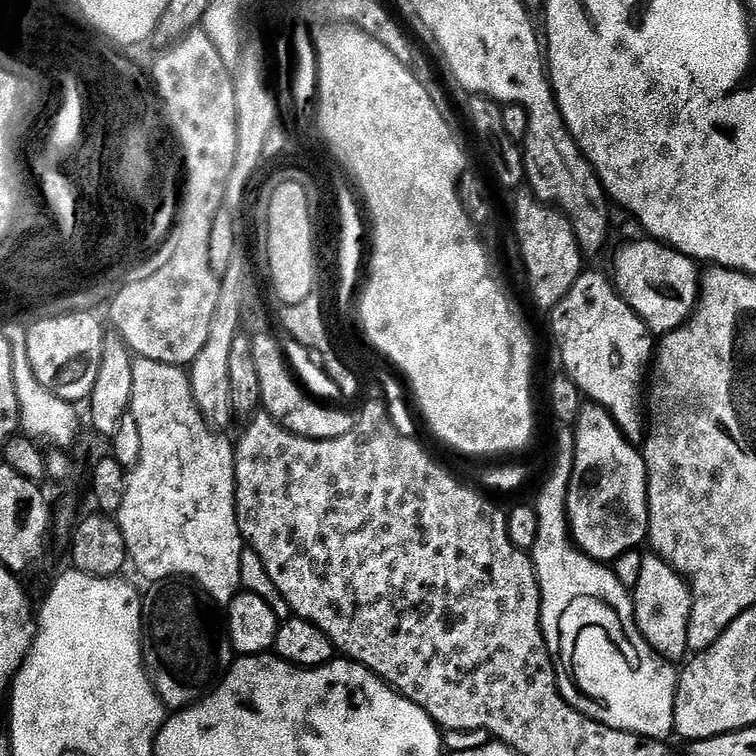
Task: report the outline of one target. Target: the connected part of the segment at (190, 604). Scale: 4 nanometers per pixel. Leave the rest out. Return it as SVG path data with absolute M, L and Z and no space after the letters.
M187 578L158 580L142 596L144 666L169 709L179 710L204 699L232 666L234 653L222 612L199 584Z

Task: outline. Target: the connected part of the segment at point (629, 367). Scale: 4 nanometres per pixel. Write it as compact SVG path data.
M607 271L581 272L570 294L566 294L566 298L562 298L562 302L551 309L550 316L552 332L556 335L557 346L560 347L560 360L564 363L563 371L593 405L604 408L612 415L614 422L629 440L643 441L646 435L646 377L654 360L654 333L620 297L611 275Z

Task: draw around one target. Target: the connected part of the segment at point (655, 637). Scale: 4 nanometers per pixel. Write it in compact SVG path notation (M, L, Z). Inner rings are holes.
M645 555L634 589L634 603L636 625L648 645L669 662L683 661L686 656L686 626L692 609L692 589L687 579L673 570L661 556Z

